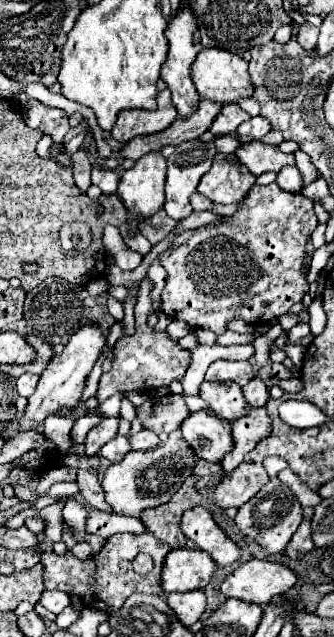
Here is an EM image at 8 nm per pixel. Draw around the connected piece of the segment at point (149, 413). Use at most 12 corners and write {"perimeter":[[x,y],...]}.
{"perimeter":[[181,395],[137,407],[143,429],[171,433],[189,415]]}

